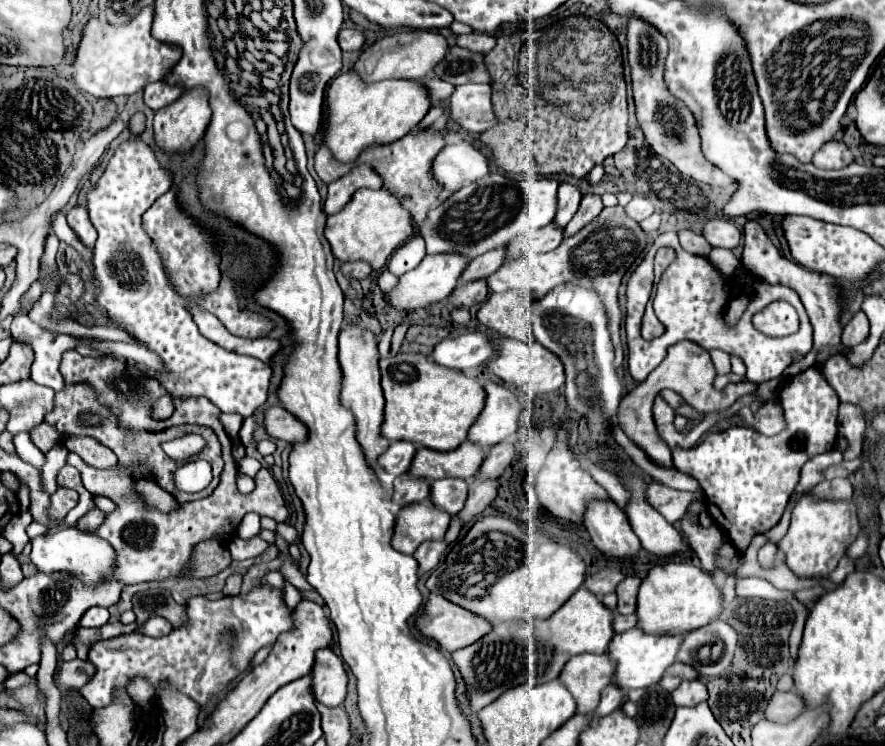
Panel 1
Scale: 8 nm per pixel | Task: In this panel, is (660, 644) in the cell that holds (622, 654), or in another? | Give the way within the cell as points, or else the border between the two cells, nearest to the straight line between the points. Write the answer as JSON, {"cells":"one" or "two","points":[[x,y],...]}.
{"cells":"one","points":[[637,664]]}

